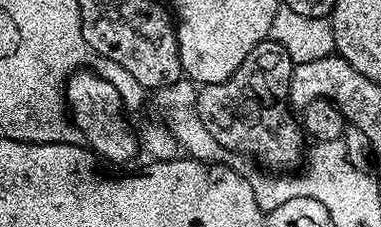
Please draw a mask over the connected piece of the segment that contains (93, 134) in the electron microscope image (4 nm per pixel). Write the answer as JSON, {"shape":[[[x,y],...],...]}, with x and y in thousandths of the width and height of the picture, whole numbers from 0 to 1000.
{"shape":[[[210,313],[192,322],[176,352],[173,396],[186,529],[213,577],[228,652],[252,692],[273,714],[294,709],[302,727],[323,727],[331,709],[349,705],[354,687],[367,687],[367,608],[357,573],[344,573],[344,551],[333,537],[336,485],[323,476],[318,419],[307,419],[307,383],[297,383],[286,348],[252,339],[239,313]]]}

